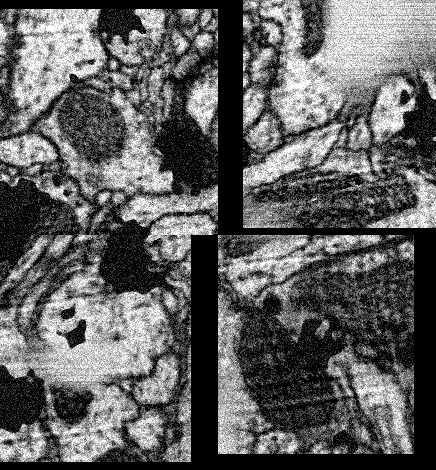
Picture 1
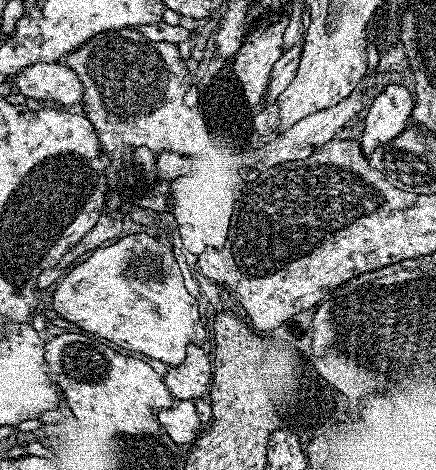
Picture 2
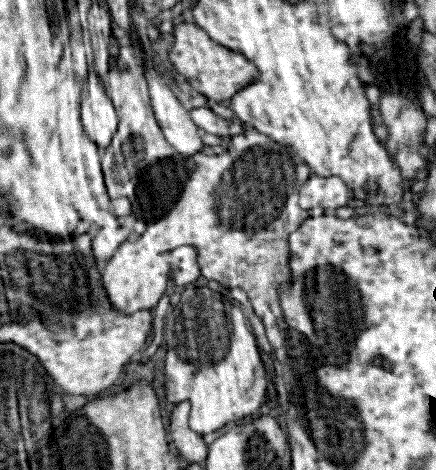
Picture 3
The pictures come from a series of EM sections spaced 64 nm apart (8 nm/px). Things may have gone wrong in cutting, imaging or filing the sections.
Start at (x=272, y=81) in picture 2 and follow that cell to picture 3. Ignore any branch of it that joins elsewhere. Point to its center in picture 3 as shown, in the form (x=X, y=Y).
(x=100, y=120)

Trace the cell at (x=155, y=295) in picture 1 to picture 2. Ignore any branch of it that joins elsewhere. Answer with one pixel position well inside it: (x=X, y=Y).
(x=151, y=311)

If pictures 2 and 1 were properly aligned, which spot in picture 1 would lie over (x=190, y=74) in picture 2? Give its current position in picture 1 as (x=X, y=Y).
(x=144, y=121)

